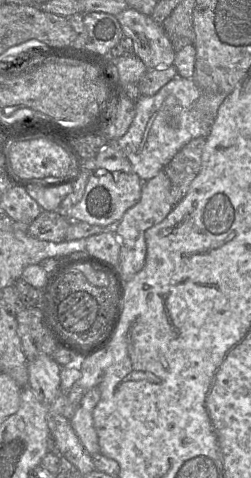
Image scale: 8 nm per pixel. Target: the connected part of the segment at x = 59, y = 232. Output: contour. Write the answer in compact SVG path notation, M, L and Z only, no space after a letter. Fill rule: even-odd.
M42 211L27 227L27 232L34 238L60 243L66 238L71 221L57 211Z

